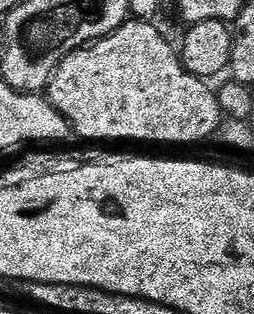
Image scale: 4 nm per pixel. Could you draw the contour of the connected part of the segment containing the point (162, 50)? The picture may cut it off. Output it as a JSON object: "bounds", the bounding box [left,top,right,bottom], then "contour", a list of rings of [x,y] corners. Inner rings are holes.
{"bounds":[48,19,224,145],"contour":[[[127,19],[116,32],[70,53],[48,81],[48,100],[68,119],[71,130],[86,141],[159,141],[162,145],[194,145],[219,132],[224,114],[215,90],[182,65],[179,50],[166,42],[157,24]]]}

